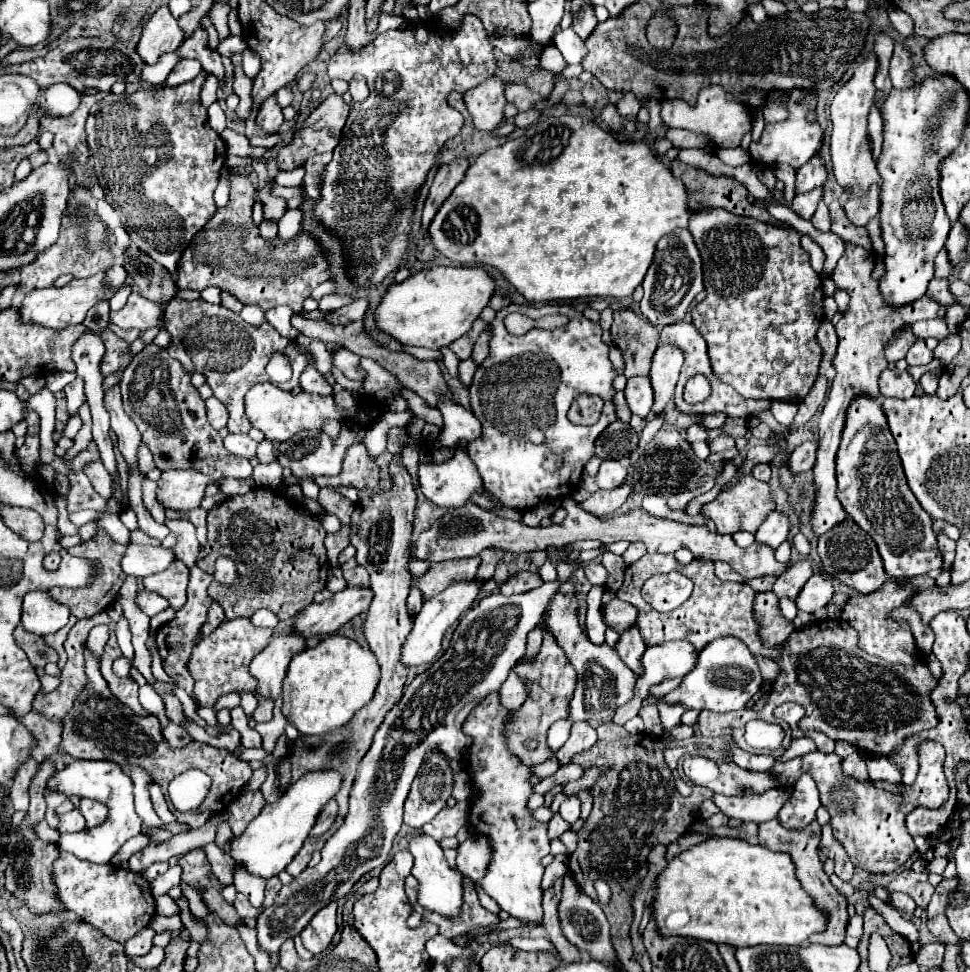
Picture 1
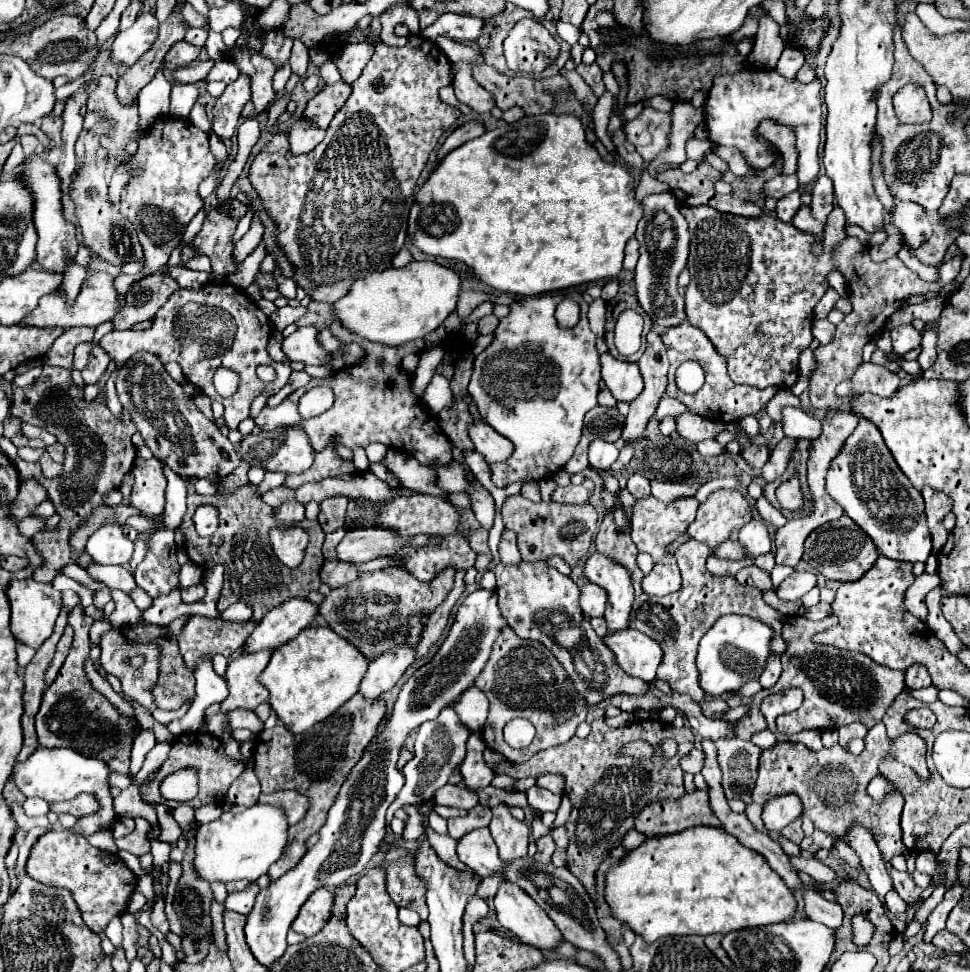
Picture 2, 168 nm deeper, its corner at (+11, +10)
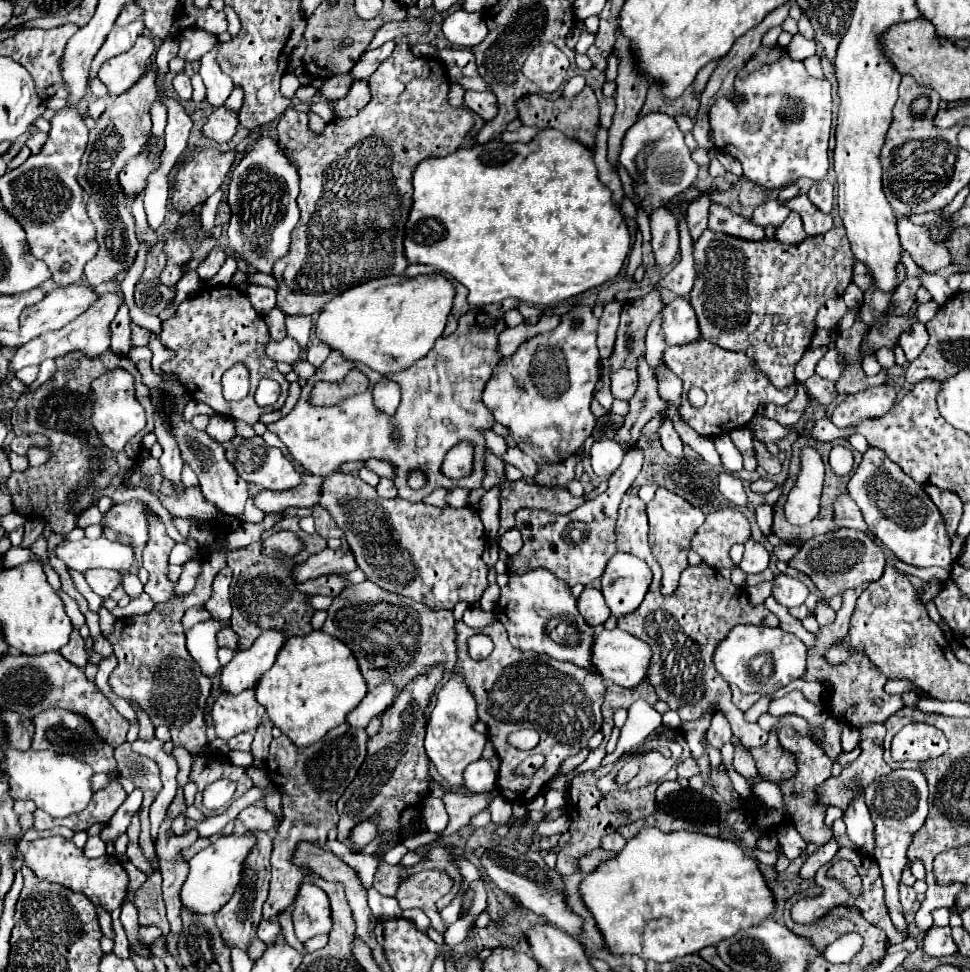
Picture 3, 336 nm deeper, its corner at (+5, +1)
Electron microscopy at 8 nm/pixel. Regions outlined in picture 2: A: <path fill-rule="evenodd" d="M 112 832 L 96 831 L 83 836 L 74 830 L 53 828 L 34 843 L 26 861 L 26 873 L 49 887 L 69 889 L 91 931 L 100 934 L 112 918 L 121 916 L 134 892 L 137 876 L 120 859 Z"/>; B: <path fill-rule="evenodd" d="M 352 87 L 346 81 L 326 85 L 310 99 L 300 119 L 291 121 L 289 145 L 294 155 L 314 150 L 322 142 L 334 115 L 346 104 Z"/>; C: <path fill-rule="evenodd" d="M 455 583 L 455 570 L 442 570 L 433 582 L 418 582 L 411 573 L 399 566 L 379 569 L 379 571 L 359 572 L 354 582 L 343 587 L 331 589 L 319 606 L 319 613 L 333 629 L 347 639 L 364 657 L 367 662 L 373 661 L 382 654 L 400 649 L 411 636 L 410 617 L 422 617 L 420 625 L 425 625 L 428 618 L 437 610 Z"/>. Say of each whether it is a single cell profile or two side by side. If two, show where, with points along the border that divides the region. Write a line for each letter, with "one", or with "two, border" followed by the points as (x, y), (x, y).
A: two, border (87, 836), (86, 839), (93, 846), (106, 851), (112, 851), (116, 854)
B: two, border (303, 117), (309, 118), (325, 130)
C: one

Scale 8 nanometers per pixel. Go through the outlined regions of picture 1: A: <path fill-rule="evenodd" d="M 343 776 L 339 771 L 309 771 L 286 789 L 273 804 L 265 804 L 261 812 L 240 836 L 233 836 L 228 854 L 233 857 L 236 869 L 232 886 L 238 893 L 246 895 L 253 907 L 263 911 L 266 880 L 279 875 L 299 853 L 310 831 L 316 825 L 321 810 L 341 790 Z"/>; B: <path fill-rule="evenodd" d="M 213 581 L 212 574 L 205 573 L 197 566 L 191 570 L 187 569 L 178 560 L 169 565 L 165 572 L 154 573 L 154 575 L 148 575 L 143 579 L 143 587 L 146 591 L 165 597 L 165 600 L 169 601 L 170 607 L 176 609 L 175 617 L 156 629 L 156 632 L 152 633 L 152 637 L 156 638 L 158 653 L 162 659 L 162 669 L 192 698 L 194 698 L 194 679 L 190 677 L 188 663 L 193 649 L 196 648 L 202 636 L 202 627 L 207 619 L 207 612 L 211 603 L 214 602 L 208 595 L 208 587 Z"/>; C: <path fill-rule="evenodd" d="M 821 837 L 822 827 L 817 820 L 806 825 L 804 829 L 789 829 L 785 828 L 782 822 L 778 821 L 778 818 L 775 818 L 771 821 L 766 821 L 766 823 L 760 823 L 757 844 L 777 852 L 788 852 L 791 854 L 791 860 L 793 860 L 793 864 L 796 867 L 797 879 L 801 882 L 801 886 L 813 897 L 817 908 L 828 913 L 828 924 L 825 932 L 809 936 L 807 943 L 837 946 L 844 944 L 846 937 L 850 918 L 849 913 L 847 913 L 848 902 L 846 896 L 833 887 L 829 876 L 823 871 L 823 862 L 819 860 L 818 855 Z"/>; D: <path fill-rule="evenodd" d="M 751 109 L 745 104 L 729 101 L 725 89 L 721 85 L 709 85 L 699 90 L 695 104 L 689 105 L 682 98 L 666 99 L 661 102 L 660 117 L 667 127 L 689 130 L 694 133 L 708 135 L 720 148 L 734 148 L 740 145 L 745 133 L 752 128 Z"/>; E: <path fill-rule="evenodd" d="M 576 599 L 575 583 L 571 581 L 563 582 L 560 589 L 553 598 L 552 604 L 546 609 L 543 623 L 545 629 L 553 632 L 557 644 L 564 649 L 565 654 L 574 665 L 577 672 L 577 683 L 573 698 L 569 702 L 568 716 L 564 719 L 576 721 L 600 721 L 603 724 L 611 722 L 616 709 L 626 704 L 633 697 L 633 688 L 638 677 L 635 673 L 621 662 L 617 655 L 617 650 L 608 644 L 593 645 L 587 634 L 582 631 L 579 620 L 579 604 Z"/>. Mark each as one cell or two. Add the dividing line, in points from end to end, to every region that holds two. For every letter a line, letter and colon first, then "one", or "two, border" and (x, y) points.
A: two, border (236, 866), (242, 864), (250, 872), (266, 879)
B: two, border (190, 570), (185, 589), (185, 602), (176, 610)
C: one
D: one
E: one

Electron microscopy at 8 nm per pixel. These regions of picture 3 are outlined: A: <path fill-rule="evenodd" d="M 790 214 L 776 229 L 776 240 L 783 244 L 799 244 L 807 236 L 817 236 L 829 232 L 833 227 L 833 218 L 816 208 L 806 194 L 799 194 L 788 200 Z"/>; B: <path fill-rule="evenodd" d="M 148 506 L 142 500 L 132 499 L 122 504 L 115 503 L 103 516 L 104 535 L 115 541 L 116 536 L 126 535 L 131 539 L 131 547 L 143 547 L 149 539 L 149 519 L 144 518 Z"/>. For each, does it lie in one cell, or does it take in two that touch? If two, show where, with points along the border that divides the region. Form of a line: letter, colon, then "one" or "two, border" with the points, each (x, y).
A: two, border (790, 211), (794, 210), (800, 216), (803, 229), (807, 235)
B: one

